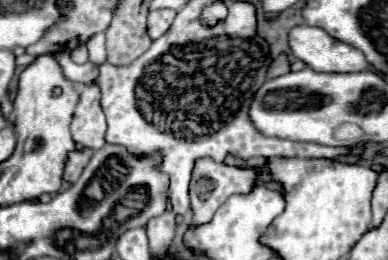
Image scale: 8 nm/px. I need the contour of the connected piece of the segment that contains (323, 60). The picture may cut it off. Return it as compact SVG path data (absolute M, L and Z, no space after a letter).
M300 24L290 30L292 54L316 72L360 72L368 70L366 56L318 26Z

